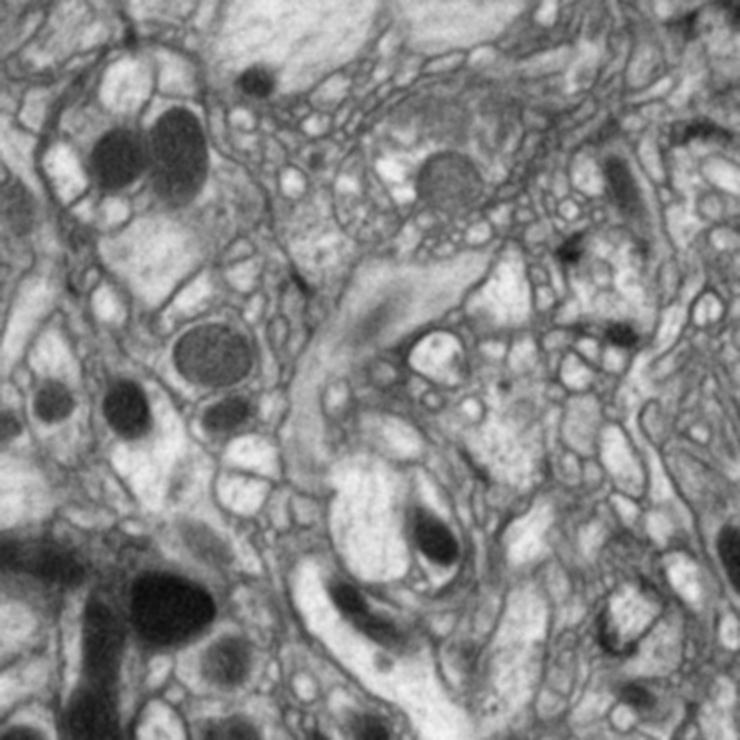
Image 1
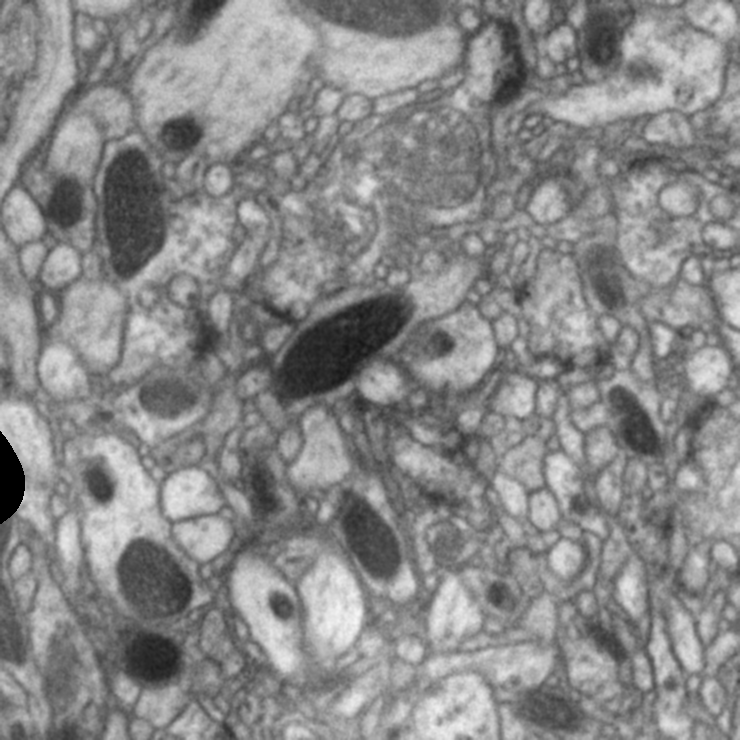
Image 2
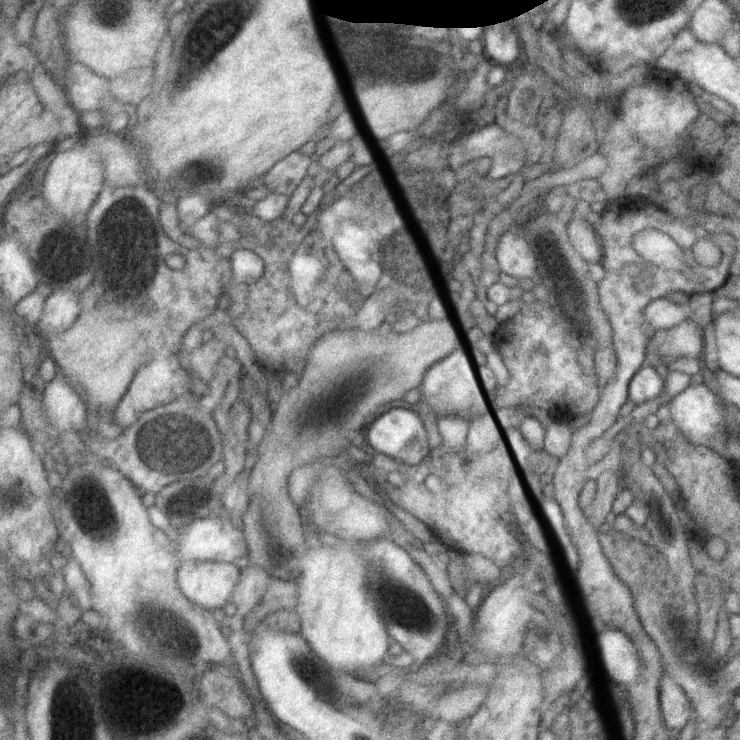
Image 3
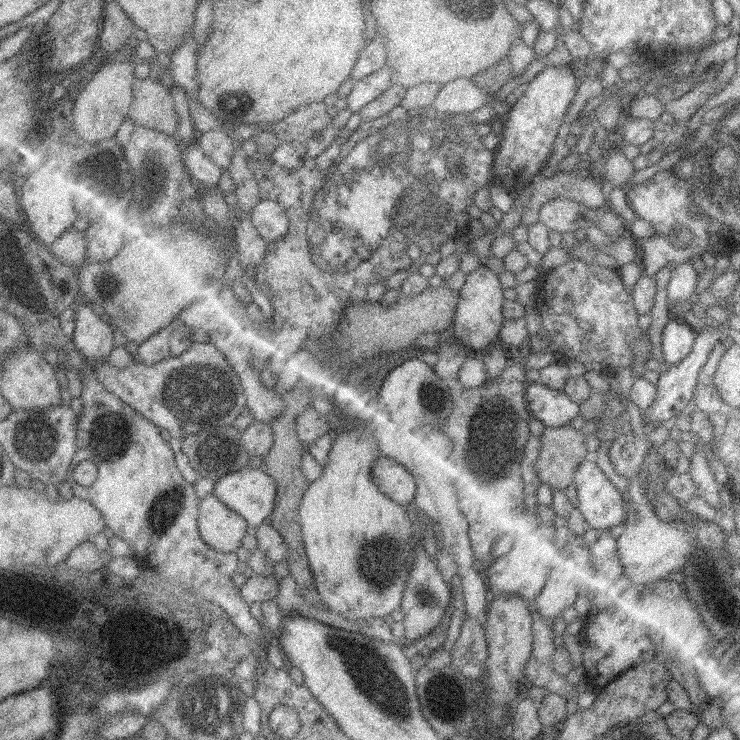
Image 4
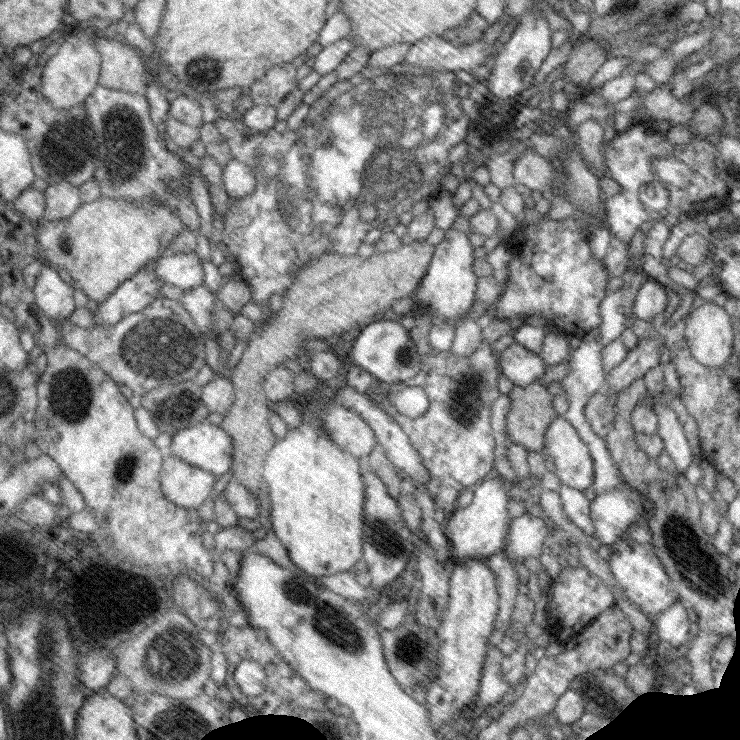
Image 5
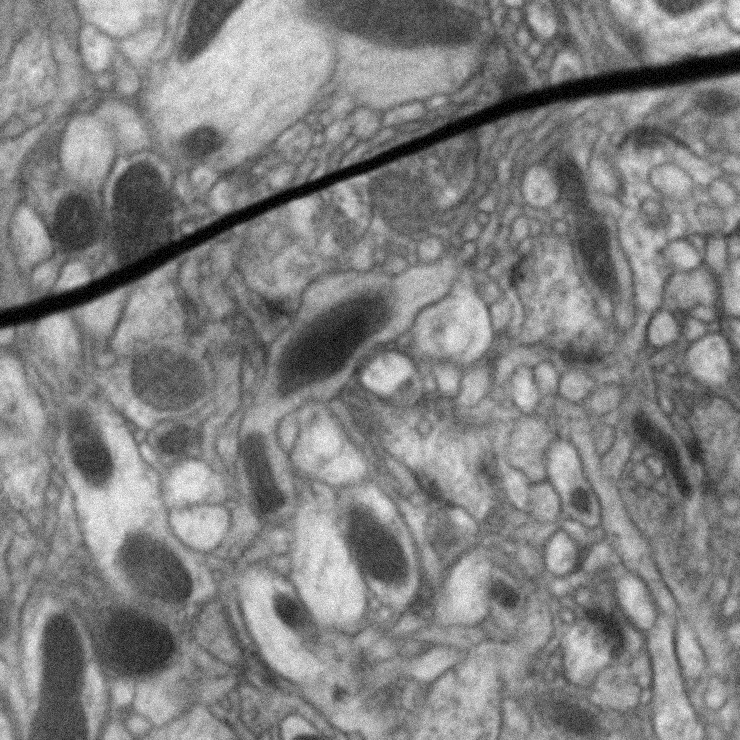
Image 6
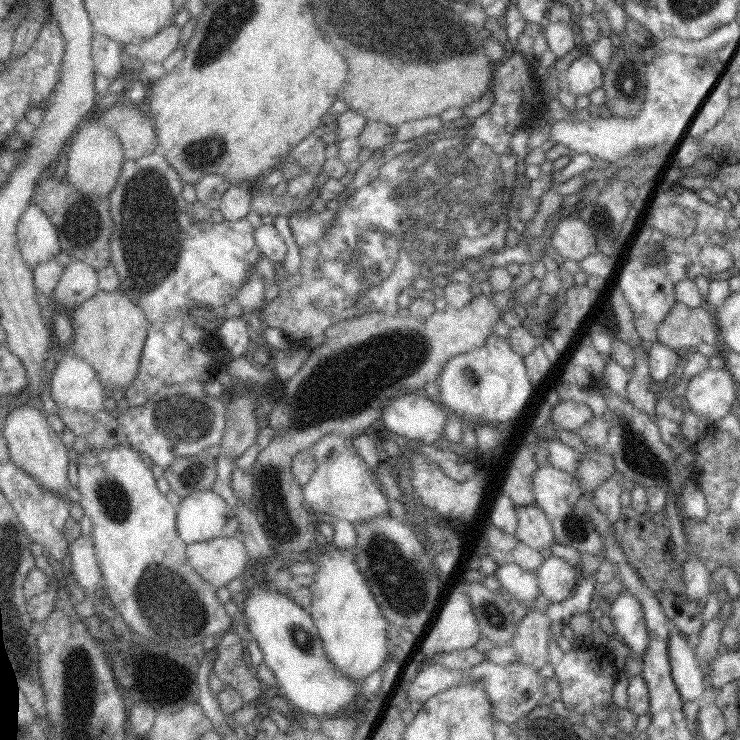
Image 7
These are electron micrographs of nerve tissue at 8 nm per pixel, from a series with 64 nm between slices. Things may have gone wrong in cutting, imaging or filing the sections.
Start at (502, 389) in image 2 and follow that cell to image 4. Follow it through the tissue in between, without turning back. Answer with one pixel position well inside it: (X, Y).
(553, 409)

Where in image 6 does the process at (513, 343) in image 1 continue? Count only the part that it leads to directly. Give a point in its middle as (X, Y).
(475, 383)

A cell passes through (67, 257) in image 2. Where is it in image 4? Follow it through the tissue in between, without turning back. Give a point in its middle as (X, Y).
(105, 241)

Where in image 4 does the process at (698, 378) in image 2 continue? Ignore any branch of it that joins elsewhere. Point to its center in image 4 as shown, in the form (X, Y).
(737, 379)

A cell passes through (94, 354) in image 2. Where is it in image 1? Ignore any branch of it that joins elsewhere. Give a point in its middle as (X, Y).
(151, 258)

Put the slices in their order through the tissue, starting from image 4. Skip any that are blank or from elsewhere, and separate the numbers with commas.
4, 5, 1, 3, 6, 7, 2

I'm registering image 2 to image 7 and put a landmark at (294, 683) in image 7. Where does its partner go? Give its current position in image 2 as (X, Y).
(278, 655)

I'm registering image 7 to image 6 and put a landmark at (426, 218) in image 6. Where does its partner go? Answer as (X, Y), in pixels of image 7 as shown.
(454, 265)

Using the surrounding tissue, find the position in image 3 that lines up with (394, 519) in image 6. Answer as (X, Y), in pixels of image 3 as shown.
(410, 568)

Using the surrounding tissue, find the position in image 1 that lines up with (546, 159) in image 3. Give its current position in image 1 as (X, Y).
(617, 79)

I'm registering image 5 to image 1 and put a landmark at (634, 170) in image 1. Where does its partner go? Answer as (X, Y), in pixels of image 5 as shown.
(577, 161)

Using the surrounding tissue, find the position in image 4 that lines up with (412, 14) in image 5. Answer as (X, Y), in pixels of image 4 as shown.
(440, 53)

